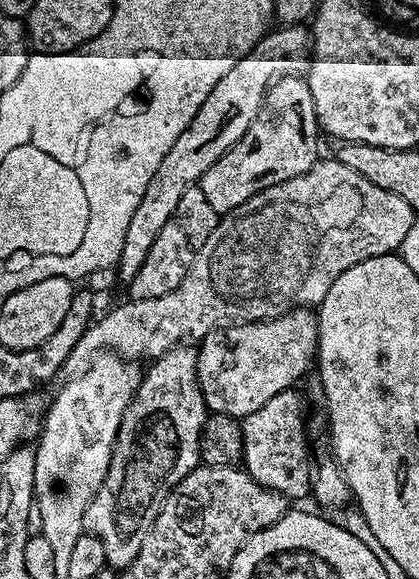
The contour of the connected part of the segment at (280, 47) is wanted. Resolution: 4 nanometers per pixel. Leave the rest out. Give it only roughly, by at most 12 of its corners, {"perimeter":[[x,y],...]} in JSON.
{"perimeter":[[310,29],[266,31],[175,138],[115,265],[139,274],[183,193],[255,122],[270,84],[308,73]]}

